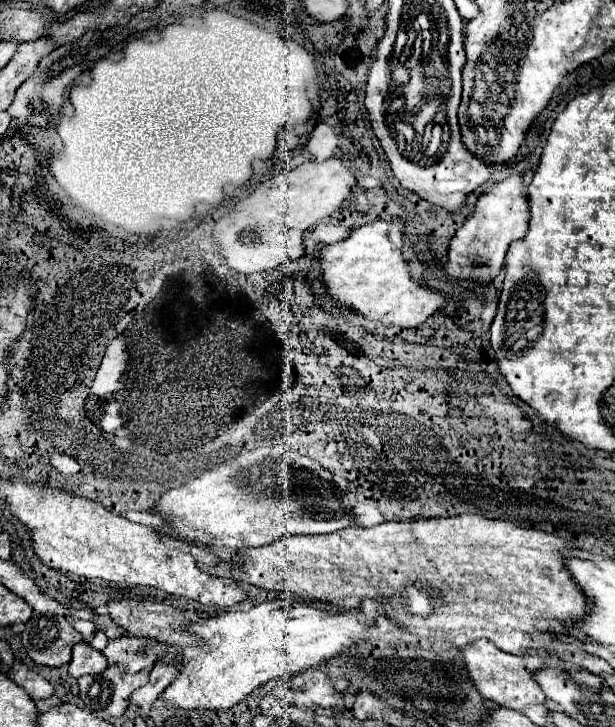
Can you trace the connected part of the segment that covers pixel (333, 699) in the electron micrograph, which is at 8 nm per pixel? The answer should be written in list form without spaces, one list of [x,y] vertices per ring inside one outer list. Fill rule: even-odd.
[[[310,668],[302,674],[292,676],[290,684],[294,706],[302,710],[314,706],[336,706],[338,710],[342,710],[344,696],[332,688],[328,674],[320,668]]]

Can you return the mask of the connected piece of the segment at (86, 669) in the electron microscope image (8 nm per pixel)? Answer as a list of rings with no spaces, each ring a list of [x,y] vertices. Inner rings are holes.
[[[76,644],[72,648],[72,660],[70,660],[70,666],[68,666],[68,674],[72,678],[80,678],[80,676],[98,676],[104,668],[106,668],[106,658],[98,652],[98,650],[92,650],[90,646],[86,644]]]

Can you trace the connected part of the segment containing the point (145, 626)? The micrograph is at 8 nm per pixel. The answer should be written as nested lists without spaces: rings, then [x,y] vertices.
[[[112,600],[106,604],[108,616],[130,636],[150,636],[166,640],[170,644],[194,644],[192,636],[182,634],[178,628],[188,624],[184,612],[158,602],[136,602],[136,600]]]

